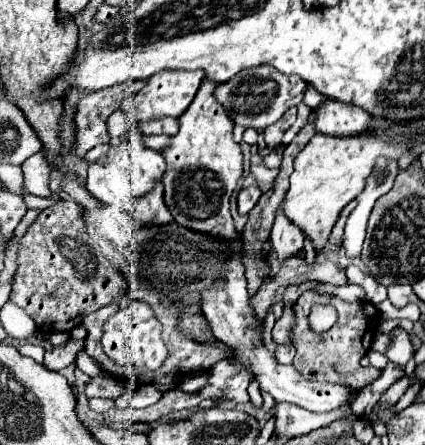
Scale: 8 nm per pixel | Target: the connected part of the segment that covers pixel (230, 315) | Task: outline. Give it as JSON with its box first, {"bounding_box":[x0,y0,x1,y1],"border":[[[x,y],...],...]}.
{"bounding_box":[201,256,357,412],"border":[[[233,256],[225,266],[227,266],[225,276],[223,276],[225,284],[211,286],[201,292],[201,308],[203,308],[207,322],[211,324],[213,336],[233,348],[233,354],[237,356],[237,360],[241,364],[245,364],[245,368],[253,374],[253,378],[259,382],[259,386],[263,390],[267,390],[277,402],[285,400],[285,402],[297,404],[309,412],[329,412],[329,410],[341,408],[343,404],[349,404],[357,396],[355,388],[349,388],[343,384],[305,380],[291,364],[281,366],[273,358],[273,354],[263,344],[263,336],[261,336],[263,322],[257,320],[257,316],[253,314],[253,306],[251,306],[249,294],[247,294],[245,268],[243,268],[239,256]]]}

